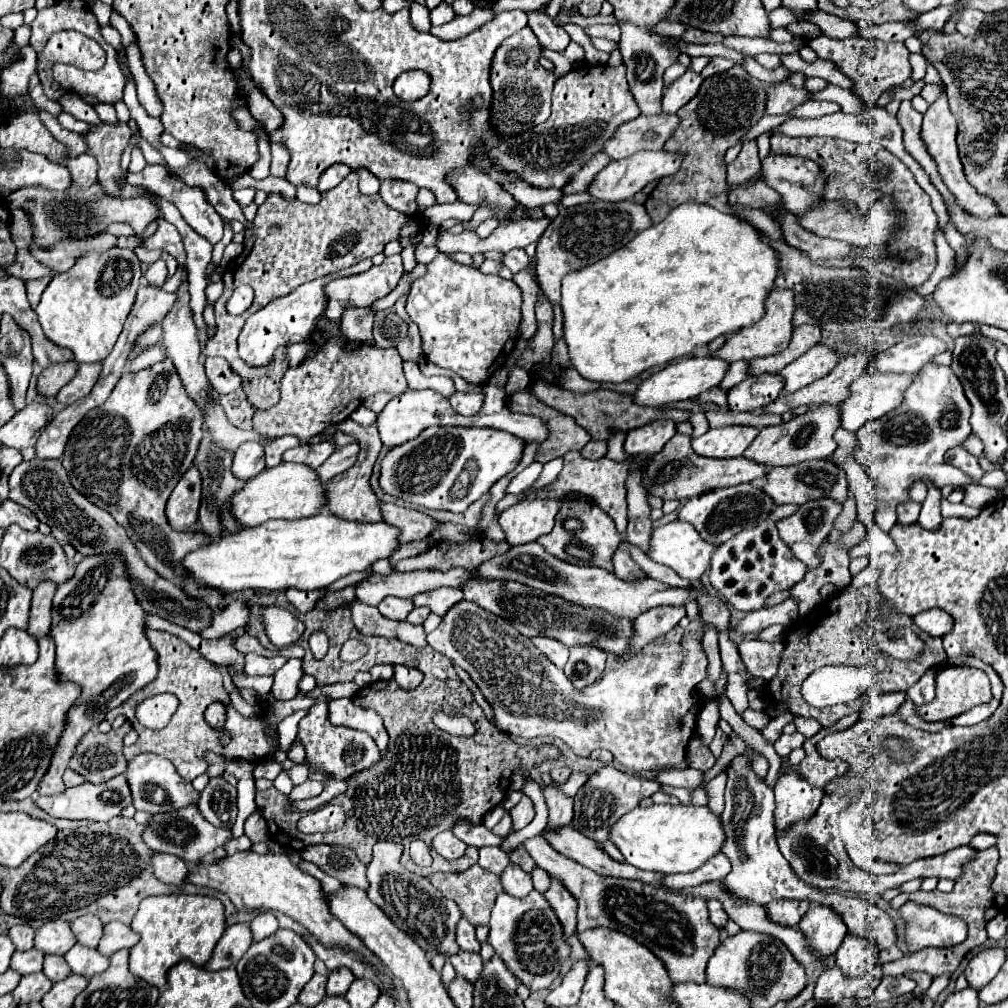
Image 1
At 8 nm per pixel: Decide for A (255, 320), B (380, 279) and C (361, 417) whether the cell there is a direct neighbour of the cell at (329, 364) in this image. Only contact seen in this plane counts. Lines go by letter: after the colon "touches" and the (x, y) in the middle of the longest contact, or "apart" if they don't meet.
A: touches (314, 327)
B: touches (330, 320)
C: touches (354, 409)

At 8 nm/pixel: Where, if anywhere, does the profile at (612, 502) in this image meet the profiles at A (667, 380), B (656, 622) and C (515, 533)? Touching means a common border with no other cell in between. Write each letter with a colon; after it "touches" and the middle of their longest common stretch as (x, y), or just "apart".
A: apart
B: apart
C: touches (549, 498)

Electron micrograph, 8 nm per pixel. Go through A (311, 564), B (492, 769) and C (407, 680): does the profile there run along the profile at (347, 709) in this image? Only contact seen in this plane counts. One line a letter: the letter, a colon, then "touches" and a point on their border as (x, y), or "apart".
A: apart
B: touches (380, 718)
C: apart

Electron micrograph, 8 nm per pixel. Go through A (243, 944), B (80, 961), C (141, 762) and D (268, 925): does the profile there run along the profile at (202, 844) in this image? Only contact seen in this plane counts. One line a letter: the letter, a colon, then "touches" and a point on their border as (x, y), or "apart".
A: apart
B: apart
C: touches (174, 809)
D: apart

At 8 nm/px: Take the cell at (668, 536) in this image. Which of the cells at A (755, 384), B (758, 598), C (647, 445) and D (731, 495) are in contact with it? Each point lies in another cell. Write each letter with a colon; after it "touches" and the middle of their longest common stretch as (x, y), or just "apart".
A: apart
B: touches (711, 557)
C: apart
D: touches (697, 531)

